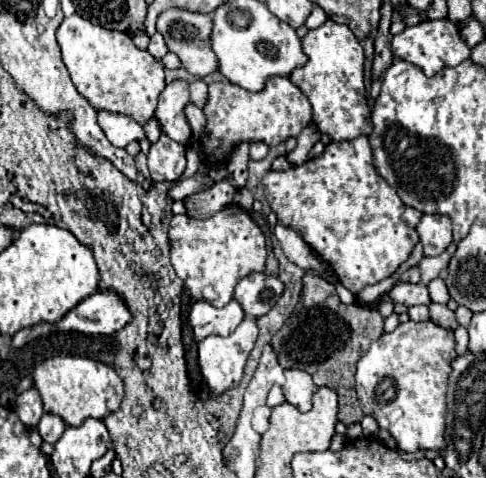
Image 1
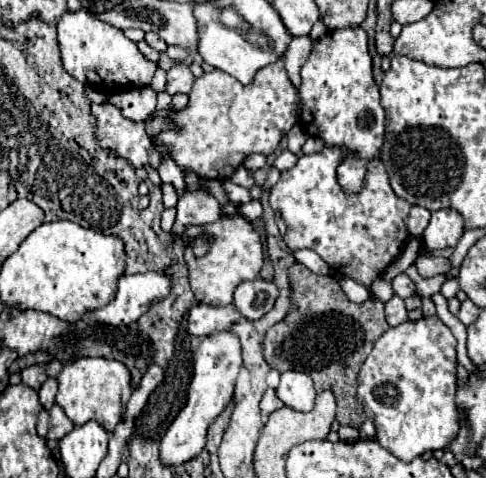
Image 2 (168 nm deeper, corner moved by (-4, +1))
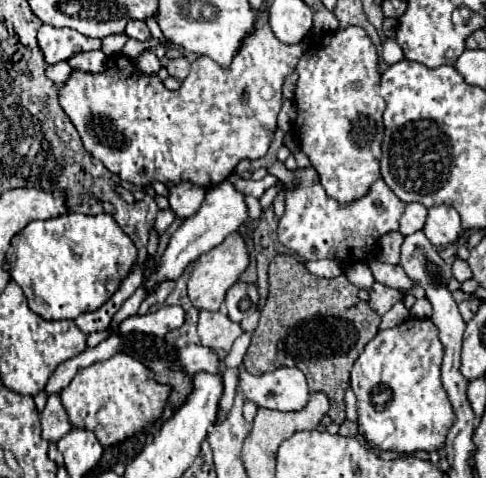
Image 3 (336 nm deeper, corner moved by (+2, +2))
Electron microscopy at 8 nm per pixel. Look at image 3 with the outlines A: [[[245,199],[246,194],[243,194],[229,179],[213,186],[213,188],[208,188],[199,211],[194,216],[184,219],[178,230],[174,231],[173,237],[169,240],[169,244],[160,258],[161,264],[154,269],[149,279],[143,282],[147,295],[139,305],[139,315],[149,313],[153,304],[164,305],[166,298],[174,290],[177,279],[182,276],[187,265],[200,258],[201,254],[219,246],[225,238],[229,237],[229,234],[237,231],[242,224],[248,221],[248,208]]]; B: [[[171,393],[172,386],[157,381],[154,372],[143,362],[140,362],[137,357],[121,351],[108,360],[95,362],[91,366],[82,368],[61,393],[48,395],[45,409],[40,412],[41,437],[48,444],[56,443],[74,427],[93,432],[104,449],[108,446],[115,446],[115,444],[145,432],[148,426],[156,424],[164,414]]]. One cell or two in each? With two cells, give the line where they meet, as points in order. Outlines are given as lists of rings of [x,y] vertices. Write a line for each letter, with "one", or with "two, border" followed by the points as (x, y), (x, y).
A: two, border (175, 281), (165, 280), (151, 292), (147, 293)
B: two, border (59, 393), (60, 401), (72, 426)

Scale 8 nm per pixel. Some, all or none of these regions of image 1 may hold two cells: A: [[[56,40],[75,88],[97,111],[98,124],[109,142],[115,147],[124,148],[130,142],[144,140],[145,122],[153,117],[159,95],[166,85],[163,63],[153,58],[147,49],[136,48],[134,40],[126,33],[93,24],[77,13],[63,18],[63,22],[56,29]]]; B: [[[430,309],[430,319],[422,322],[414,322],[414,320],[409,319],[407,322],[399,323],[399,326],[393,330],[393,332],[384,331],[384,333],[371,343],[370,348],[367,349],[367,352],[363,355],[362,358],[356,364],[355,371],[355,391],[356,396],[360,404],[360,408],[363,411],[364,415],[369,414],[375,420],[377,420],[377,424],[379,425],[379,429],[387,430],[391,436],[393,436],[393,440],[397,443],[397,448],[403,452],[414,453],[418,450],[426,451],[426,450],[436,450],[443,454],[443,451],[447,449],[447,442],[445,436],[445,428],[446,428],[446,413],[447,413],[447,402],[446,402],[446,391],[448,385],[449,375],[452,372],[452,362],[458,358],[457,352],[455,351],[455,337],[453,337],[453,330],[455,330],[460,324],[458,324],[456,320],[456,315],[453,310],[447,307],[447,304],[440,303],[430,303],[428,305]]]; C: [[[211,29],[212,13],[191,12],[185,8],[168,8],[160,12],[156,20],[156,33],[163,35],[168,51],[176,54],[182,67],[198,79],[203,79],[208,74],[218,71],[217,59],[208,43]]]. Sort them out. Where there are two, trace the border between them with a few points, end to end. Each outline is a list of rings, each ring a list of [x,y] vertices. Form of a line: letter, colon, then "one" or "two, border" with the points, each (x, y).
A: two, border (97, 111), (99, 109), (107, 109), (109, 111), (122, 112), (130, 115), (143, 125)
B: two, border (429, 319), (446, 329), (452, 330)
C: one

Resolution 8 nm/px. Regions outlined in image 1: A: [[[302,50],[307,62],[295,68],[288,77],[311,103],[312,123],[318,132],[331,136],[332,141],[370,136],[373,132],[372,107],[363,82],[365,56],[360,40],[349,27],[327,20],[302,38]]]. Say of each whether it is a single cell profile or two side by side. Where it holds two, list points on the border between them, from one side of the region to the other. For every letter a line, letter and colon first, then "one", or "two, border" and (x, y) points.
A: one

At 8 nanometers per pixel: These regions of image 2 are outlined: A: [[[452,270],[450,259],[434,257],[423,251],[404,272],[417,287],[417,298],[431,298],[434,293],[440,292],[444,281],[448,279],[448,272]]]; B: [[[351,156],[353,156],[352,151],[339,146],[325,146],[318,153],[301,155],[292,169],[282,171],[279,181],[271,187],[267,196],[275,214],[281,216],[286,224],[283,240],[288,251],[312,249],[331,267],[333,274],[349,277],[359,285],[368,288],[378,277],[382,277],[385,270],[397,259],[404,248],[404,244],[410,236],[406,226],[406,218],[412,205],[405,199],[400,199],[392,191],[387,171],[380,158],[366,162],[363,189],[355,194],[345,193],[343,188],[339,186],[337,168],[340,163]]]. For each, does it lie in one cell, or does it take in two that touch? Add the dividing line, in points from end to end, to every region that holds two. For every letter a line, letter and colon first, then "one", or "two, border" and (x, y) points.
A: two, border (414, 264), (416, 272), (421, 277), (428, 277), (443, 272), (447, 274)
B: one

